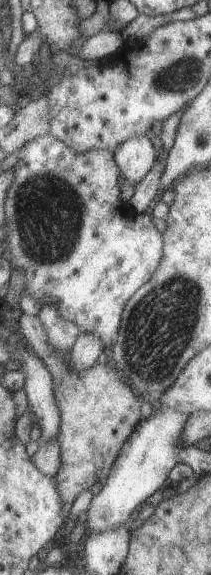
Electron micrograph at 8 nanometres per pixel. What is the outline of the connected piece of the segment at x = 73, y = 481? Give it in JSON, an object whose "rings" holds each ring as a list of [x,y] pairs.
{"rings":[[[23,313],[18,323],[20,335],[45,363],[52,377],[54,398],[61,420],[56,435],[60,445],[61,465],[52,478],[58,484],[63,513],[69,518],[72,516],[70,509],[73,501],[95,483],[108,478],[121,446],[141,421],[143,397],[136,393],[115,365],[97,363],[86,370],[74,370],[70,366],[68,353],[58,354],[50,346],[47,330],[38,315]]]}

